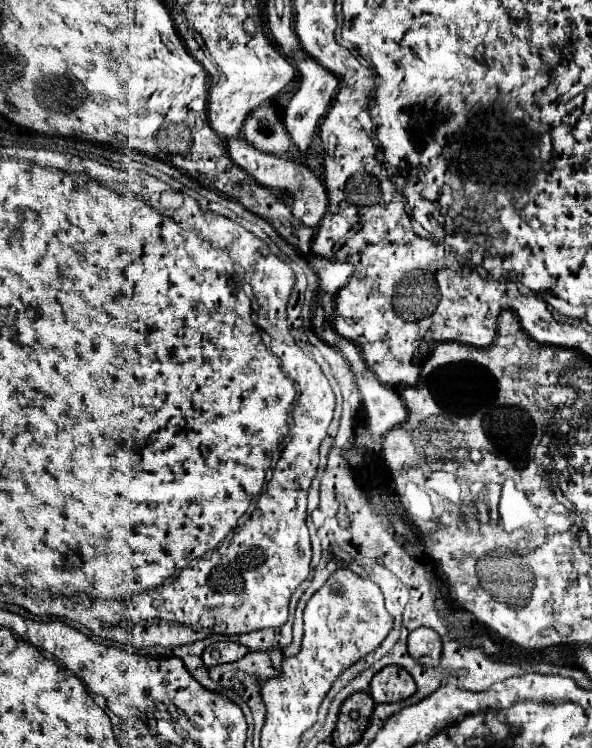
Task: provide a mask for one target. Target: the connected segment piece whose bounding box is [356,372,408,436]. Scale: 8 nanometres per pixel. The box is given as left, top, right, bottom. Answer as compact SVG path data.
M370 372L370 382L356 382L368 414L368 428L374 436L384 436L394 426L406 420L408 412L396 388L388 388Z

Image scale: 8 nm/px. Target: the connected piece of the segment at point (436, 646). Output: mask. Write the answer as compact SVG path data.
M416 628L408 636L408 652L414 660L430 660L432 666L438 666L440 654L442 654L442 642L440 636L432 628Z

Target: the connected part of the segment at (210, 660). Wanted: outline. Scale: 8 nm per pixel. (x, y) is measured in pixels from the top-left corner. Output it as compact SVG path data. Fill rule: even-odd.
M216 642L216 644L210 644L204 650L202 660L210 668L210 666L216 666L216 664L224 664L224 662L236 662L242 656L246 656L248 652L250 650L244 644L238 644L238 642Z

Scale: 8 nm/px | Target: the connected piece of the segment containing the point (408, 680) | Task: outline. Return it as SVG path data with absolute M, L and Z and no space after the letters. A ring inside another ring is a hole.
M400 666L382 668L370 682L370 694L376 702L400 702L414 692L414 678Z

